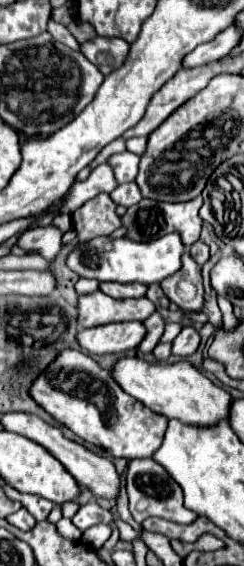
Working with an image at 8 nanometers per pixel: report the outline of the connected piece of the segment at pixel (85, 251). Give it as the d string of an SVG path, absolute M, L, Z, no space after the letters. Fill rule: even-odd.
M166 234L152 242L134 242L130 238L98 236L88 242L78 242L66 258L66 266L80 278L96 278L98 282L162 282L168 274L180 270L182 242L178 234Z

